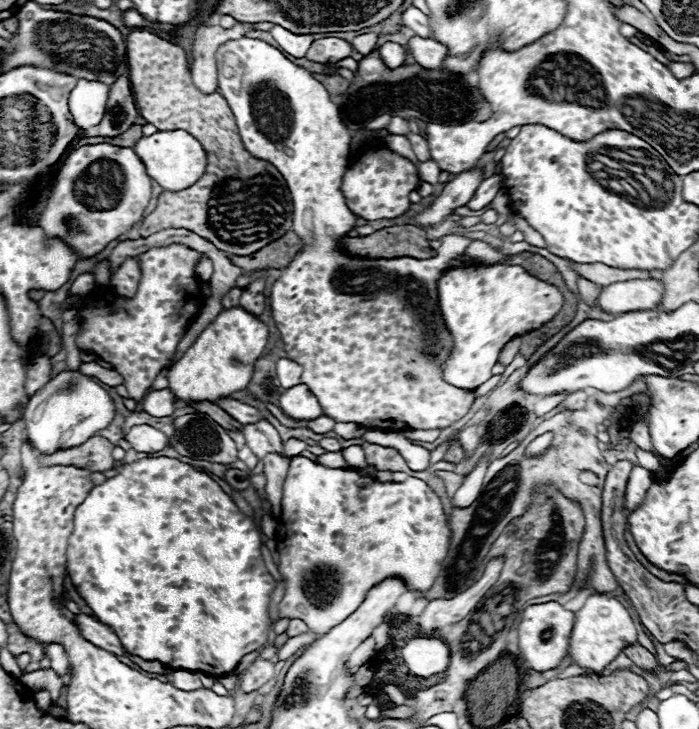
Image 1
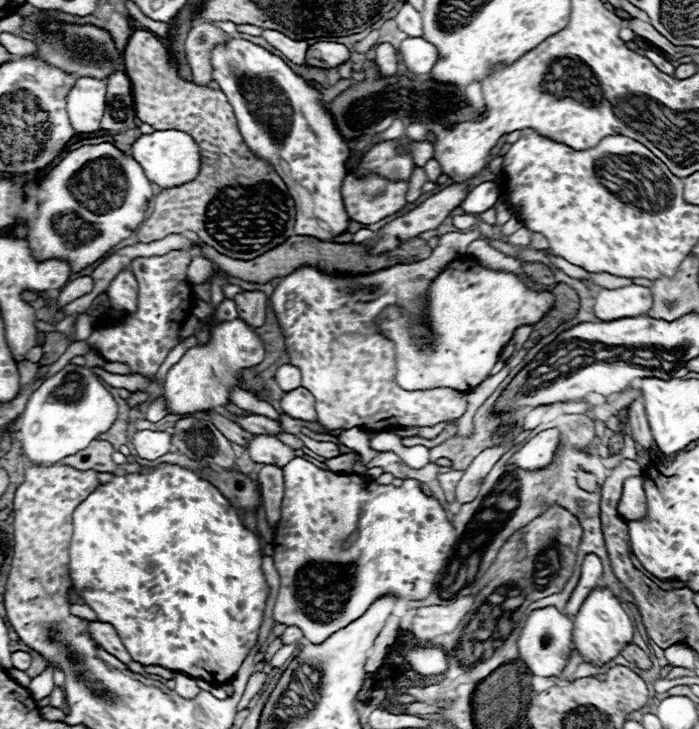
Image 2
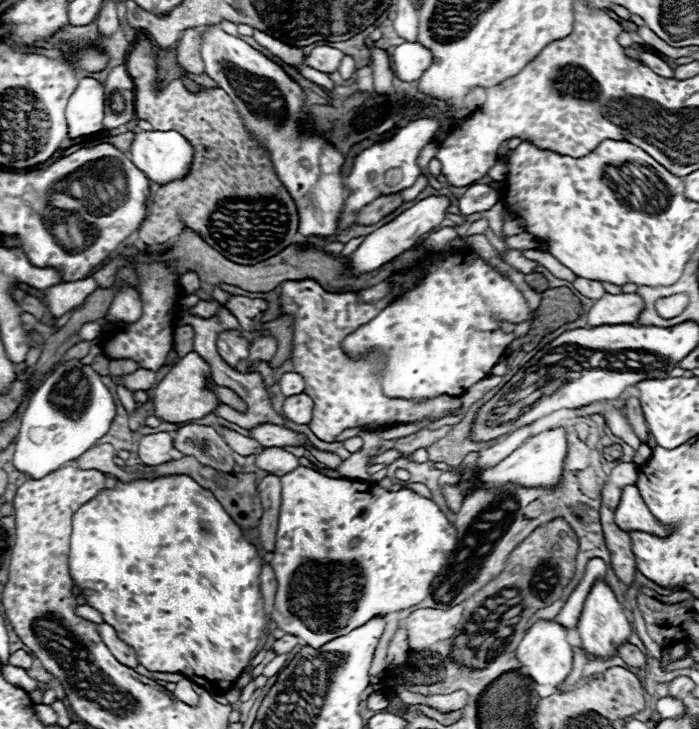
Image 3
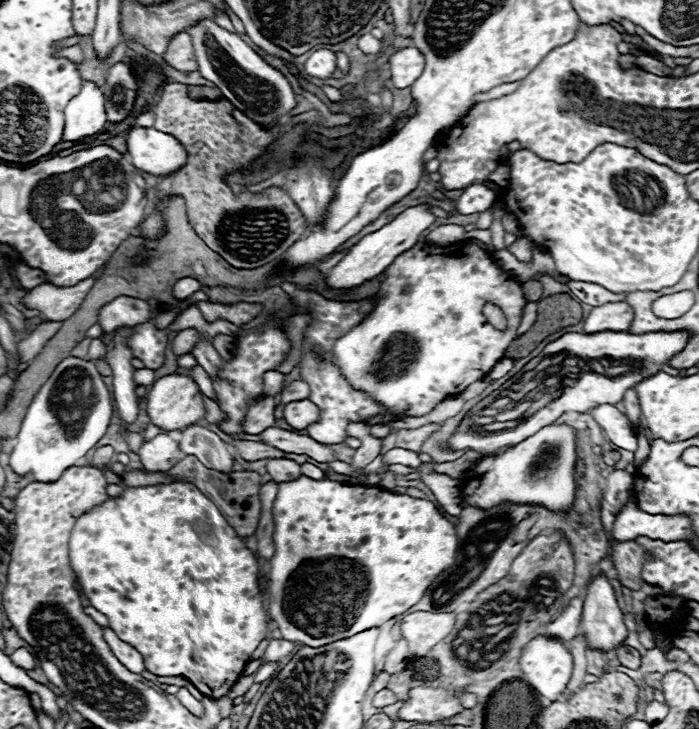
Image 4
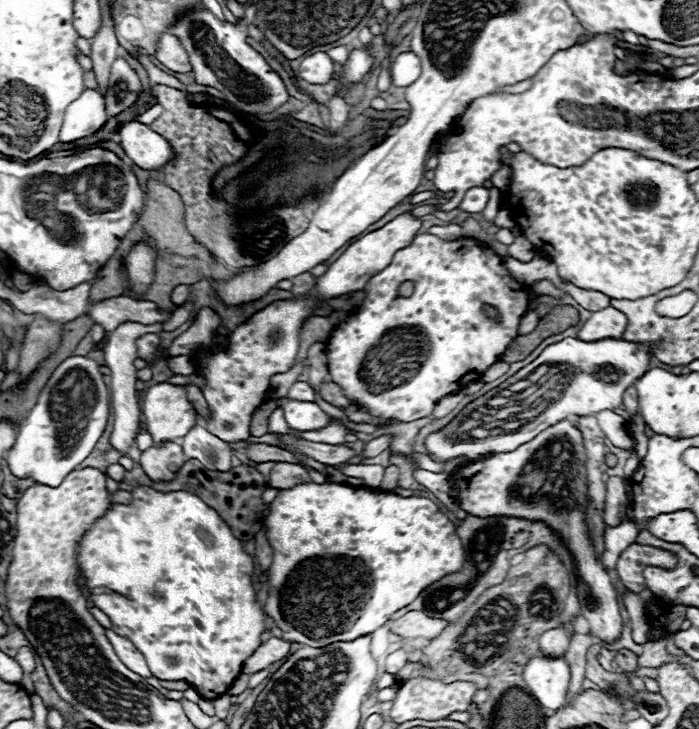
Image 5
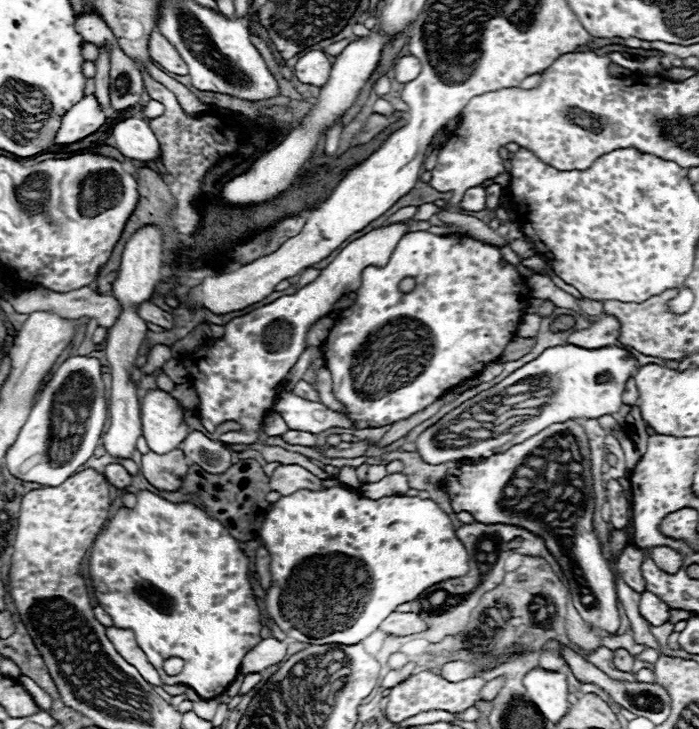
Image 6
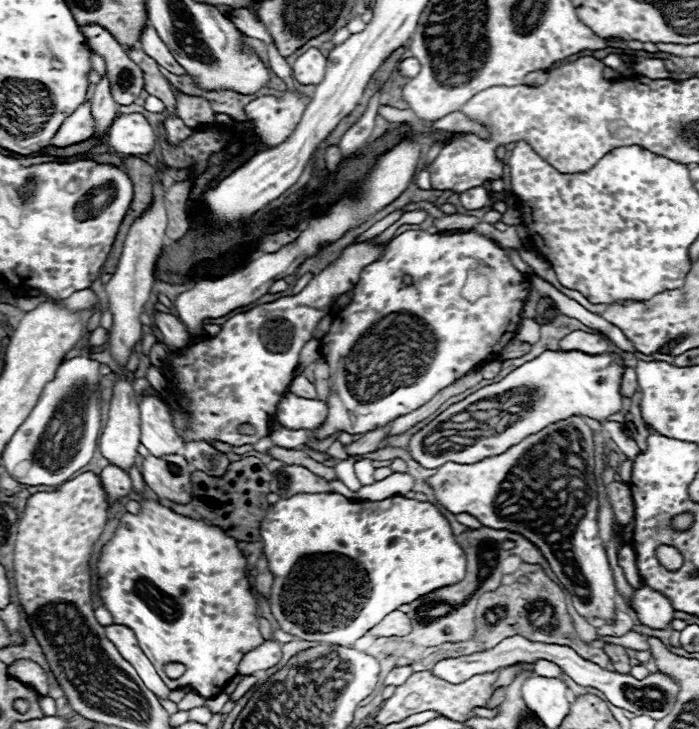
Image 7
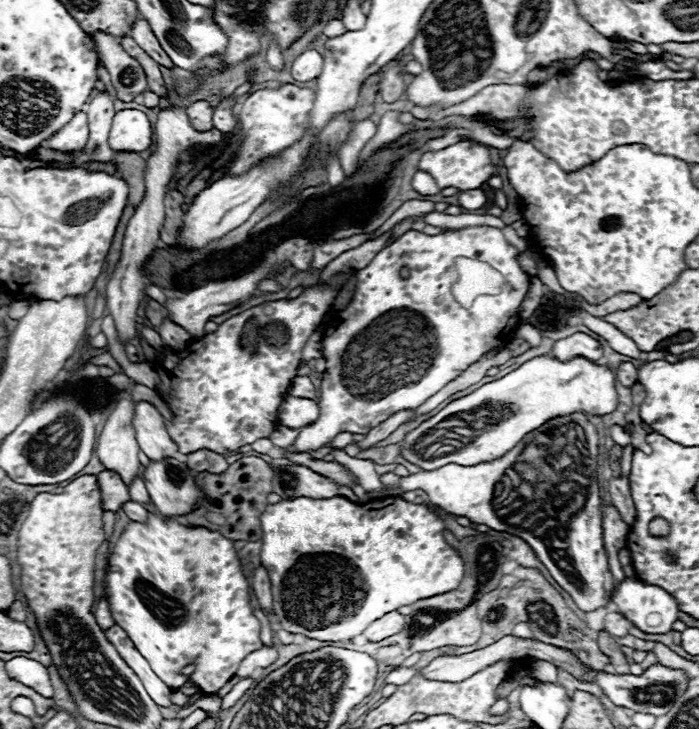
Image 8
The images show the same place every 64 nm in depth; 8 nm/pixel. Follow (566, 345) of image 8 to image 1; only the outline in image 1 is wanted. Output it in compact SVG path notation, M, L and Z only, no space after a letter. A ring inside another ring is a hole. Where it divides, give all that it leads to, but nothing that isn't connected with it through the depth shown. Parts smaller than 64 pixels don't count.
M630 280L606 286L598 296L598 306L608 316L626 312L652 310L662 298L662 284L658 280Z

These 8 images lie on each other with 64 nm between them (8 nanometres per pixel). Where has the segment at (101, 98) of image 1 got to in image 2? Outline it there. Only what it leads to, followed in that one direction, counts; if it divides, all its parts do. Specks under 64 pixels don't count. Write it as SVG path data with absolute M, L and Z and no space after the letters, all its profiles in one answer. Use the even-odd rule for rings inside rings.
M80 78L68 96L68 118L78 134L96 132L106 108L106 82Z

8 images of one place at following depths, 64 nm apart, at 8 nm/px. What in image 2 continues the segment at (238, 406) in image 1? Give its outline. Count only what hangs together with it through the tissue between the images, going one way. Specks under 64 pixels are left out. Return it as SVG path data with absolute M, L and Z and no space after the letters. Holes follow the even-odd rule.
M238 416L234 418L236 424L240 428L244 428L246 432L250 434L272 434L272 436L278 436L282 430L282 426L276 422L276 420L270 420L270 418L264 418L264 416Z

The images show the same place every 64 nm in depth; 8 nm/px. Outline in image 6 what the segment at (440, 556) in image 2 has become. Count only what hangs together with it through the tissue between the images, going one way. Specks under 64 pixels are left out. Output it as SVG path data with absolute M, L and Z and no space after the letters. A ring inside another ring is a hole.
M324 488L324 490L298 490L290 496L282 496L278 502L274 502L270 506L270 512L266 514L262 528L260 528L260 540L266 546L266 550L270 552L270 572L272 572L272 586L266 592L266 610L268 614L274 618L274 622L280 626L282 632L286 632L290 638L296 638L300 642L306 644L356 644L362 638L366 638L368 634L372 634L382 620L394 612L400 604L404 602L412 602L416 600L426 588L452 580L452 578L460 578L468 572L468 554L466 548L462 546L462 542L456 538L454 526L448 518L448 514L444 514L436 502L432 500L422 500L418 496L384 496L380 500L370 500L364 498L358 492L346 490L346 488Z

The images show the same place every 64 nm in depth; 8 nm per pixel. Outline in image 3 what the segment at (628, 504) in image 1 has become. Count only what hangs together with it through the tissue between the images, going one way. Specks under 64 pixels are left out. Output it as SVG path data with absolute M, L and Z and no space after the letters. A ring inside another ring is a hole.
M626 486L624 488L624 494L622 494L622 500L620 500L620 506L616 508L616 524L620 530L624 532L634 532L634 530L640 530L640 532L648 532L648 534L654 534L654 536L670 536L672 534L672 528L670 526L664 526L660 520L656 520L648 508L644 506L644 500L640 498L640 492L634 486Z

